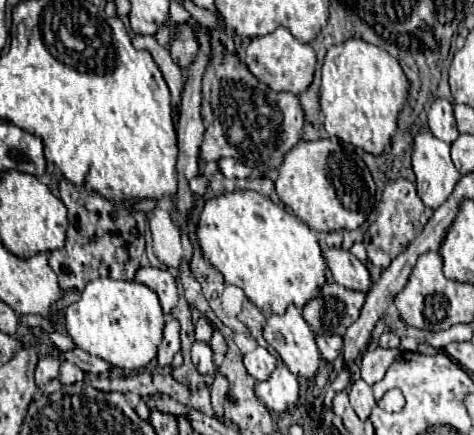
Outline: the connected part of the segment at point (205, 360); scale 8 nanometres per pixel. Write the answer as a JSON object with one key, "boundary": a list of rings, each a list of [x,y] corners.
{"boundary":[[[195,341],[193,349],[191,349],[191,359],[193,359],[195,369],[201,375],[213,375],[213,371],[215,371],[215,367],[213,367],[213,351],[211,351],[211,347],[207,343]]]}

